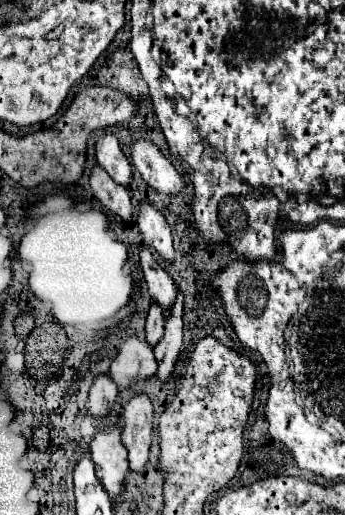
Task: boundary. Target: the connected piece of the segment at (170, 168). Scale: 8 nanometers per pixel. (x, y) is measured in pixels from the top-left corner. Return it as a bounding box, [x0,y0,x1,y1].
[132,139,186,195]

